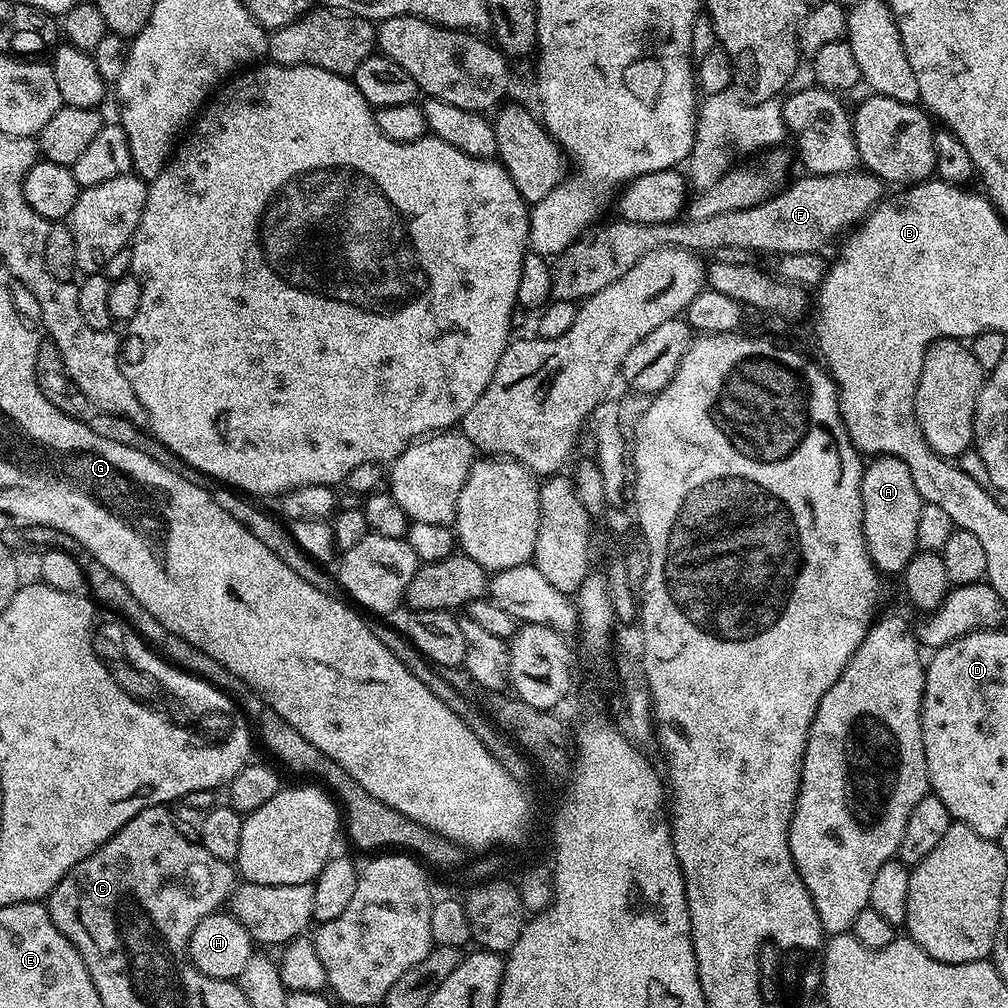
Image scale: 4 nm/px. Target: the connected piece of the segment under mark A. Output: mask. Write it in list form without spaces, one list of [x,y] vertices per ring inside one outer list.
[[[893,456],[875,457],[865,465],[860,497],[863,504],[864,547],[873,567],[883,575],[903,573],[917,553],[918,517],[923,500],[914,486],[910,468]]]

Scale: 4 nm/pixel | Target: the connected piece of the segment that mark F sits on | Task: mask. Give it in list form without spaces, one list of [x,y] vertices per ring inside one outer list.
[[[867,170],[802,176],[753,207],[670,223],[636,223],[620,218],[618,222],[597,227],[572,243],[557,259],[552,297],[573,302],[588,299],[617,281],[646,254],[660,248],[687,248],[698,254],[732,248],[768,252],[773,256],[820,252],[840,230],[861,223],[885,195],[883,181]]]

